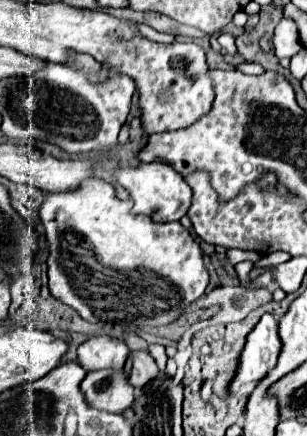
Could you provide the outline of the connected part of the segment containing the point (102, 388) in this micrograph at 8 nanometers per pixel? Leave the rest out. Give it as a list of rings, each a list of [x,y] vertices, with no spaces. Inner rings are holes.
[[[90,371],[80,387],[92,407],[110,413],[124,413],[136,399],[124,371]]]

